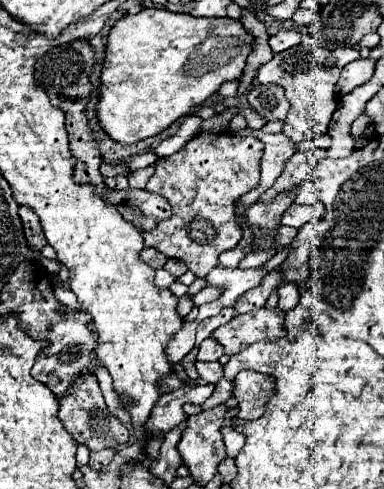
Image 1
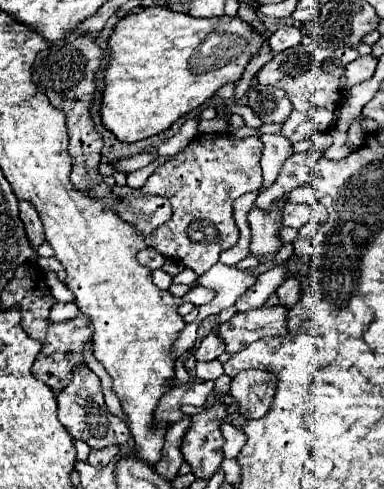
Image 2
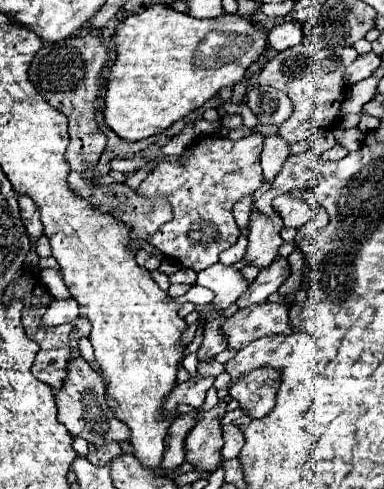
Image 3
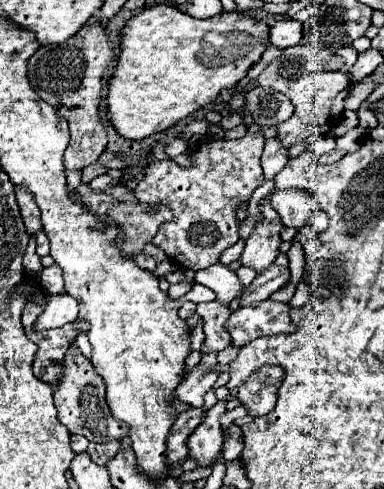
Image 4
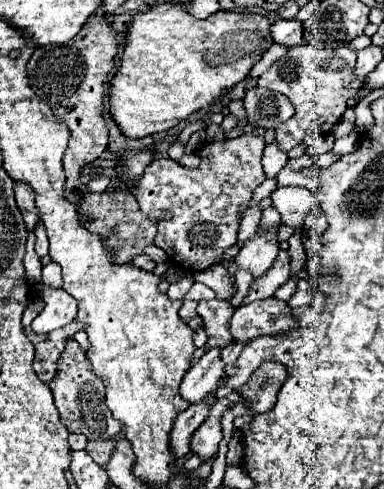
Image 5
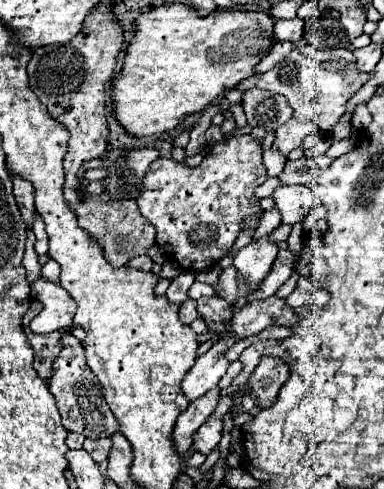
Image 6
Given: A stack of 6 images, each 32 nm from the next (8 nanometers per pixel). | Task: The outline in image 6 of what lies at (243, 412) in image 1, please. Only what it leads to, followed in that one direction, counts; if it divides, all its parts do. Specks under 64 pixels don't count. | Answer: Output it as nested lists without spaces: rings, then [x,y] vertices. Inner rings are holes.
[[[262,358],[262,362],[252,372],[248,380],[248,388],[244,392],[250,394],[258,402],[256,406],[260,410],[270,408],[278,396],[278,390],[288,380],[288,376],[290,376],[288,364],[276,358]]]

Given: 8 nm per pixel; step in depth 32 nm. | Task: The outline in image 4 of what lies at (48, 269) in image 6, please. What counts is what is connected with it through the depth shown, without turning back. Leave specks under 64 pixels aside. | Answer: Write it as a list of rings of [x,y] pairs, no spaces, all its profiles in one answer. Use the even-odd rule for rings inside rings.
[[[56,264],[42,270],[40,282],[44,284],[44,288],[46,288],[50,294],[66,294],[64,282],[62,282],[62,276],[60,276],[60,268],[58,268]]]

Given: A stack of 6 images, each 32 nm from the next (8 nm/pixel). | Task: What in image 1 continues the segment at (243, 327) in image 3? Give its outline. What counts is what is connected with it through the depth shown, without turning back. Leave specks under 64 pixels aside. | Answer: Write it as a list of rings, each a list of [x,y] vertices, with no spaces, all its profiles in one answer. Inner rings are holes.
[[[260,308],[248,314],[234,316],[230,322],[214,330],[210,338],[222,344],[226,356],[234,356],[256,342],[280,340],[284,336],[282,324],[284,324],[284,312],[280,312],[278,308],[274,310]]]

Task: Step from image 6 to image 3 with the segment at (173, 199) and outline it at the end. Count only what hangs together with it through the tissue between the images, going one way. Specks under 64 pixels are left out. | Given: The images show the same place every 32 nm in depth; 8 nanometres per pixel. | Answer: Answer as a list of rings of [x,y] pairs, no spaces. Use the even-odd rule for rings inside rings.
[[[250,134],[240,140],[226,136],[202,136],[188,146],[180,162],[160,160],[148,178],[140,184],[138,194],[144,198],[162,196],[170,202],[174,218],[158,228],[148,244],[158,248],[166,258],[194,272],[206,270],[218,262],[218,254],[236,244],[240,230],[232,216],[232,206],[240,196],[256,192],[264,178],[260,168],[262,134]]]

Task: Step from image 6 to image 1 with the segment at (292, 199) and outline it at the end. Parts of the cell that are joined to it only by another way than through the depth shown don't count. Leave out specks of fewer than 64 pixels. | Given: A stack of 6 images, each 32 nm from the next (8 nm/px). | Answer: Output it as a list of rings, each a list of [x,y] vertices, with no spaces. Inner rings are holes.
[[[292,204],[292,206],[282,214],[280,224],[284,224],[284,226],[292,226],[292,228],[300,228],[302,224],[306,224],[306,222],[312,220],[312,214],[310,214],[310,212],[312,212],[312,210],[310,210],[308,204],[304,204],[304,206],[300,206],[300,204]]]

